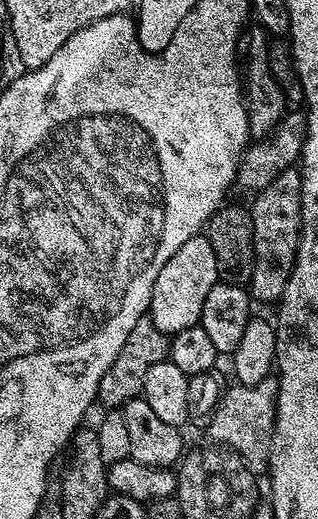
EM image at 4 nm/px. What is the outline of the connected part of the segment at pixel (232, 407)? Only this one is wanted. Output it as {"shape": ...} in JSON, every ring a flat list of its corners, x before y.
{"shape":[[268,375,257,385,233,383,233,388,223,393,207,421,208,436,213,445,237,452,253,474,264,474,268,470,268,455,272,445,272,431,276,425,276,399,280,381,275,375]]}

